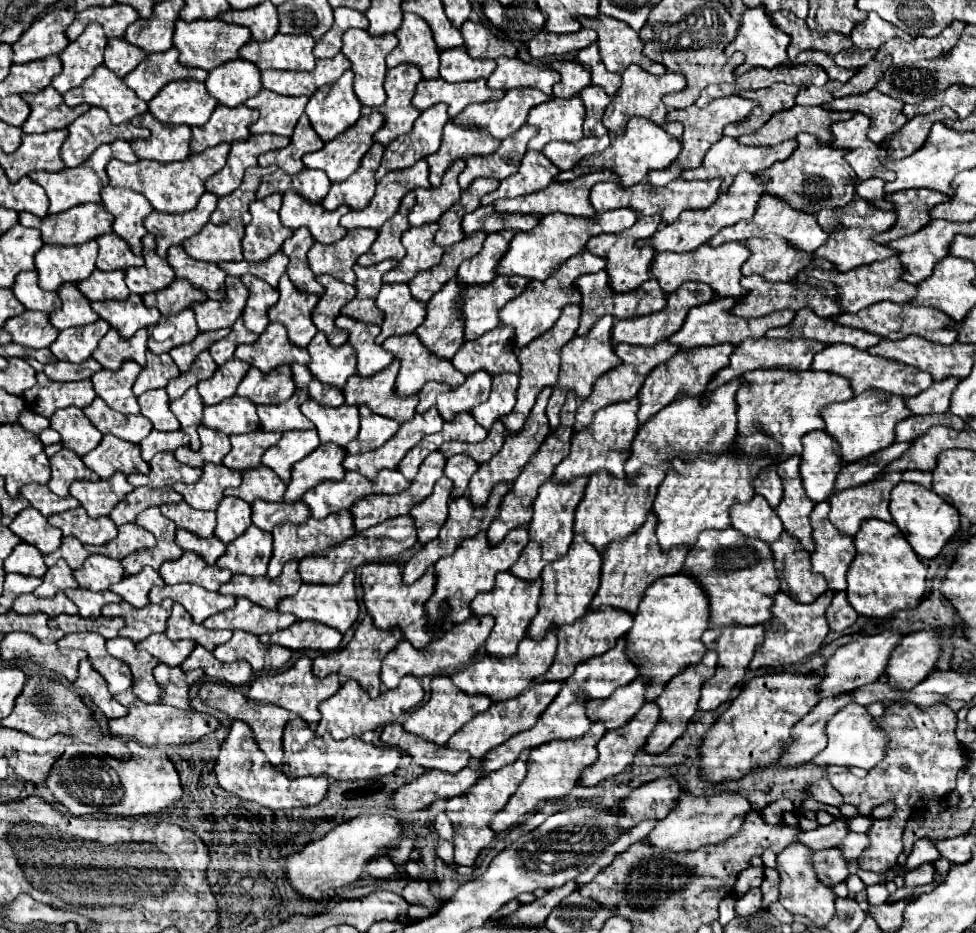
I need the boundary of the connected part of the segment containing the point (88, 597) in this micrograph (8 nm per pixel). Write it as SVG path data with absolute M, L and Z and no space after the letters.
M68 589L66 595L78 605L82 617L100 617L100 609L106 603L120 603L120 595L112 591L84 591L84 589Z

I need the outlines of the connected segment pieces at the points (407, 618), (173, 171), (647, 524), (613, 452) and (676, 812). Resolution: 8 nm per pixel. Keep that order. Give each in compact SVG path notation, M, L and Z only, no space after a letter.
M366 563L360 569L360 583L364 589L364 605L378 629L400 627L402 635L414 647L424 647L434 639L434 629L442 621L430 619L426 615L426 603L432 597L436 585L436 575L432 571L426 571L414 585L406 585L402 581L402 571L398 563Z
M222 143L220 147L208 147L208 151L200 151L196 155L190 155L184 161L178 163L156 163L156 161L138 161L138 163L122 163L118 159L112 159L108 163L108 177L112 187L126 187L136 193L142 193L156 211L166 213L186 213L196 207L198 199L206 193L206 179L220 171L226 163L230 145Z
M652 511L648 513L648 519L644 521L644 527L640 531L634 531L630 537L614 539L606 547L606 555L602 555L602 581L598 587L598 593L592 599L592 607L598 609L602 605L620 607L630 613L636 613L644 591L664 575L676 575L682 571L682 563L686 559L688 547L672 547L668 555L656 547L656 515Z
M634 397L630 401L622 401L622 403L612 403L600 411L596 411L596 415L592 417L592 423L586 429L576 431L572 435L570 453L556 467L554 479L570 481L580 475L588 477L588 475L596 473L598 469L608 469L614 477L624 477L624 463L630 455L632 439L640 427L640 423L636 419L636 411L638 411L638 397Z
M690 793L680 795L678 805L668 813L666 819L658 821L656 827L646 835L644 843L658 847L658 849L670 849L670 851L696 851L702 845L718 845L724 843L728 837L740 831L746 813L750 811L750 803L740 793L714 793L710 797L694 797Z

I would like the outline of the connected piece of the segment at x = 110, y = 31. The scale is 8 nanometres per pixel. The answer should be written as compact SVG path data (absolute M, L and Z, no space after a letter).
M110 5L110 7L90 7L88 11L76 13L76 19L66 31L66 37L74 41L88 23L100 23L104 27L106 37L122 37L128 25L138 19L138 13L128 5Z

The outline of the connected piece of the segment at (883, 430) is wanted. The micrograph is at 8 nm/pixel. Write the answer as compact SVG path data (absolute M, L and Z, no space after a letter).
M868 389L862 395L856 395L844 403L830 403L822 411L822 417L826 423L824 431L838 443L838 455L842 457L844 463L860 461L876 451L890 447L894 443L896 423L910 415L912 413L908 411L904 399L876 389Z

